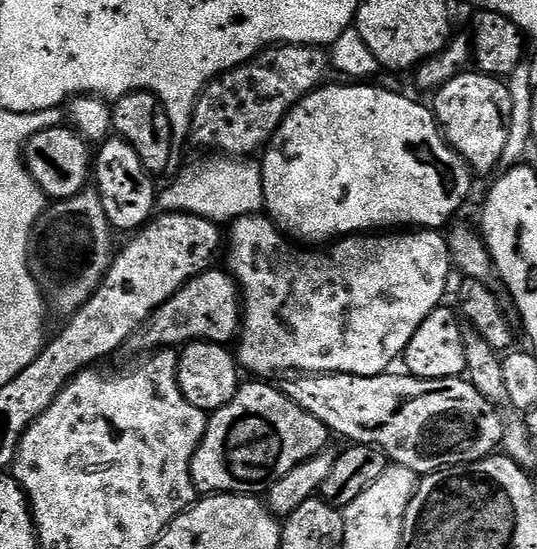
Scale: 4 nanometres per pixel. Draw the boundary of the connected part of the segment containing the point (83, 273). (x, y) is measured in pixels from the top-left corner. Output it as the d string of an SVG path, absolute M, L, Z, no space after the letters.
M85 189L74 197L53 202L36 220L32 240L28 242L28 267L53 308L63 303L85 303L89 293L100 286L114 258L112 235L114 228L95 189Z

